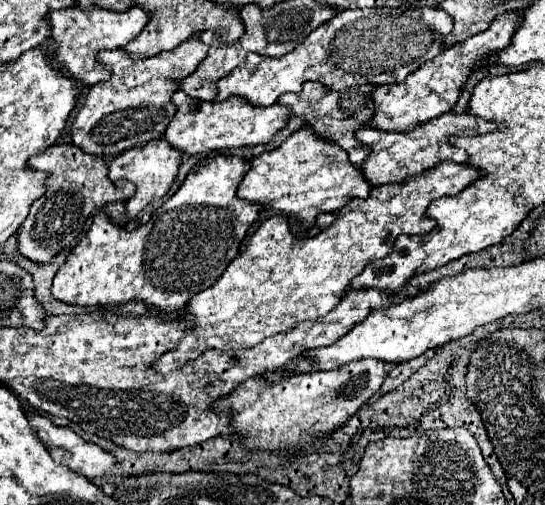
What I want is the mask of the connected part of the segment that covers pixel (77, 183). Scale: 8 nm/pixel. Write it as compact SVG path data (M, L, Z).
M50 145L42 153L30 157L28 165L32 169L44 169L48 171L46 179L46 193L34 201L26 221L20 227L18 233L18 247L24 257L36 261L36 263L48 263L52 261L62 249L68 249L76 237L80 237L86 219L92 215L92 209L118 201L128 199L134 195L134 183L132 181L116 181L116 185L106 177L108 165L104 157L88 155L86 151L80 151L76 145Z

